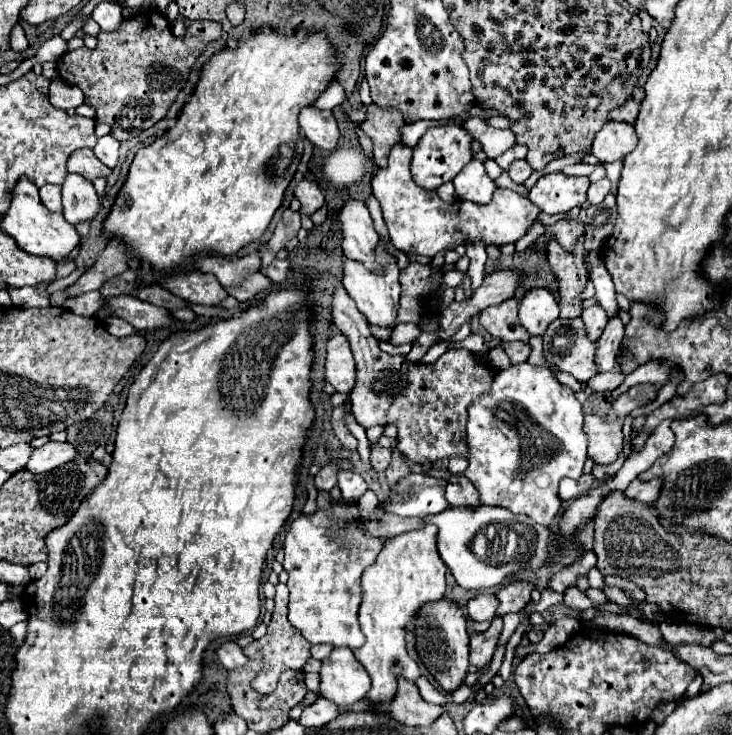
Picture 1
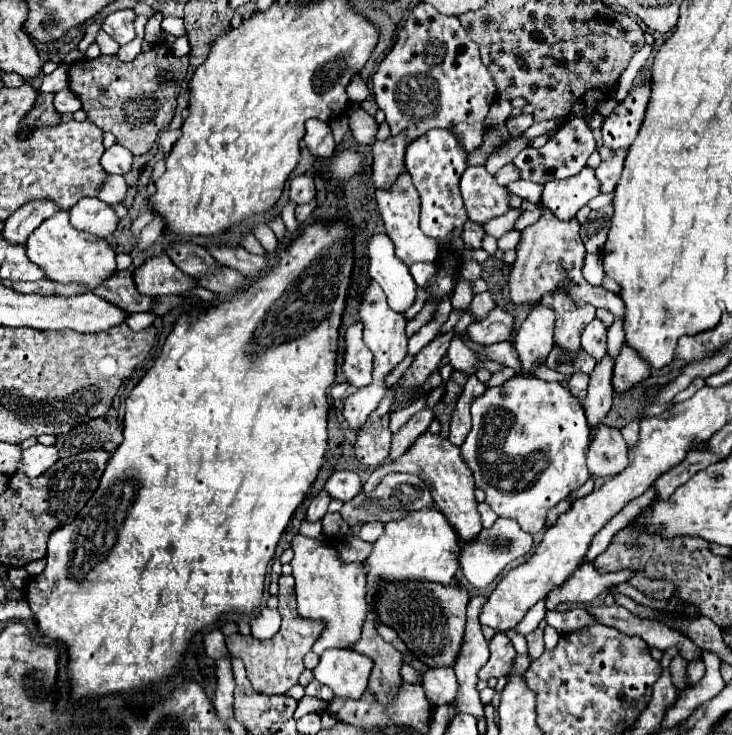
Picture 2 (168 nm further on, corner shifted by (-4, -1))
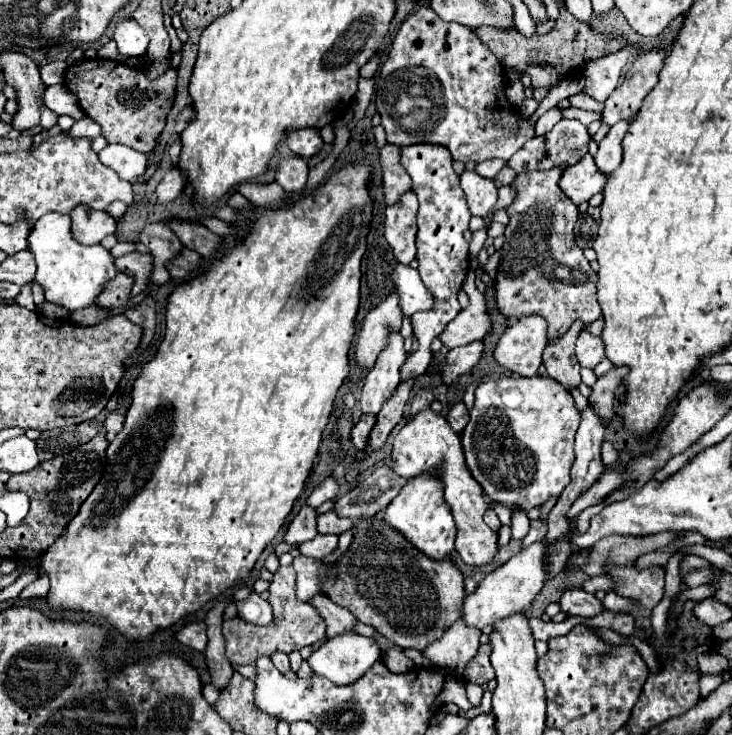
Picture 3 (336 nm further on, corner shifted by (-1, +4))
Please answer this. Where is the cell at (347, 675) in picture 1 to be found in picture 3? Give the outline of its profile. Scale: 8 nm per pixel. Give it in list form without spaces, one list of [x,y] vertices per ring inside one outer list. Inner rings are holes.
[[[343,633],[343,637],[335,637],[325,641],[317,651],[313,651],[313,655],[307,659],[307,663],[311,665],[311,669],[333,681],[335,685],[351,685],[355,681],[359,681],[363,677],[363,673],[381,657],[381,649],[377,645],[377,641],[373,637],[363,637],[359,633]]]

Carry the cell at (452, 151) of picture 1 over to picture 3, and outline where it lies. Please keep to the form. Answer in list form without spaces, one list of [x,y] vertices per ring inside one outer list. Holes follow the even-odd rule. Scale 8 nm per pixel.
[[[409,145],[401,149],[401,165],[413,179],[413,191],[419,197],[419,215],[417,215],[417,261],[419,275],[427,291],[433,295],[433,307],[411,315],[413,333],[419,341],[415,353],[405,361],[401,377],[411,377],[411,373],[423,375],[431,363],[431,341],[441,335],[447,321],[451,321],[459,311],[457,293],[463,285],[463,279],[469,271],[469,245],[463,239],[463,233],[469,227],[469,207],[463,189],[459,187],[459,175],[453,171],[453,157],[443,145]]]

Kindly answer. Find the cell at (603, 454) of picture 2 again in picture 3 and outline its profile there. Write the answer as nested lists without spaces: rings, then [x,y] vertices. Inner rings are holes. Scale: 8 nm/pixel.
[[[605,441],[603,447],[601,447],[601,459],[603,459],[603,465],[615,463],[617,457],[619,457],[619,453],[617,453],[617,449],[613,447],[613,443],[611,443],[611,441]]]

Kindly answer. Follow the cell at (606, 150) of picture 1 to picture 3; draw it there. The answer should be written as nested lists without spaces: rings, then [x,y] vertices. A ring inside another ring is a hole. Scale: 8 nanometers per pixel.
[[[651,51],[639,55],[627,69],[625,81],[607,97],[603,109],[603,123],[607,127],[619,121],[633,121],[641,109],[647,93],[657,85],[659,71],[665,59],[665,51]]]

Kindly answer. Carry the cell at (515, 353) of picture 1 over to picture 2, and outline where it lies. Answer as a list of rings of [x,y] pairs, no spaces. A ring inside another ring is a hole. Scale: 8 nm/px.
[[[498,342],[498,344],[490,344],[484,348],[484,354],[488,360],[500,362],[504,366],[514,368],[516,372],[520,372],[520,362],[518,362],[518,354],[514,350],[512,342]]]

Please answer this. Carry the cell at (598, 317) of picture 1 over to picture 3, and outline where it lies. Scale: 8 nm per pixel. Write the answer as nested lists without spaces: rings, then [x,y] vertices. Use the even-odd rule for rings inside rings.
[[[583,329],[579,333],[579,339],[577,339],[577,349],[575,349],[575,355],[581,363],[581,367],[589,367],[589,369],[595,369],[601,359],[605,357],[605,345],[603,345],[603,339],[593,335],[589,329]]]

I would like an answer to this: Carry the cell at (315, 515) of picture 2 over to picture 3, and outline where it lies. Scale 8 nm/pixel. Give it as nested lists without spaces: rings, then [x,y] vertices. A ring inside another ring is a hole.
[[[303,505],[297,517],[289,523],[285,541],[287,543],[305,543],[317,535],[317,513],[313,507]]]

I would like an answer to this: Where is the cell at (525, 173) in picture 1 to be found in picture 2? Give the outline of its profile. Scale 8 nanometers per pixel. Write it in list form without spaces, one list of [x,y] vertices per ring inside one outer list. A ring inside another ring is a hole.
[[[506,164],[504,168],[500,168],[500,170],[494,174],[494,178],[496,178],[496,182],[498,182],[500,186],[508,186],[510,182],[518,180],[518,168],[516,168],[514,164]]]

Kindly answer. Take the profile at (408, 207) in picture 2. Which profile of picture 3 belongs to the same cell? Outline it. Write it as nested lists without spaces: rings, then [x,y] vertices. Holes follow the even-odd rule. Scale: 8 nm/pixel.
[[[413,191],[401,195],[395,205],[385,209],[385,239],[391,245],[395,259],[409,265],[415,259],[415,235],[417,235],[417,197]]]

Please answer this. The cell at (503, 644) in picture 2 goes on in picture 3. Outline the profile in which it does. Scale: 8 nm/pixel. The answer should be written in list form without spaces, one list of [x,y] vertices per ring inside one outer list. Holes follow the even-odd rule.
[[[491,643],[481,645],[479,653],[469,661],[469,665],[467,665],[465,673],[463,673],[465,681],[483,685],[483,683],[489,683],[495,677],[495,669],[491,667],[489,655],[491,655]]]

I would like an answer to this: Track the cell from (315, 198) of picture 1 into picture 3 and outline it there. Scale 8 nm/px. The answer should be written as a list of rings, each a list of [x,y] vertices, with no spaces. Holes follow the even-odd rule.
[[[289,157],[281,161],[279,171],[277,171],[277,183],[287,191],[287,193],[297,193],[305,187],[307,183],[307,171],[309,165],[301,157]]]

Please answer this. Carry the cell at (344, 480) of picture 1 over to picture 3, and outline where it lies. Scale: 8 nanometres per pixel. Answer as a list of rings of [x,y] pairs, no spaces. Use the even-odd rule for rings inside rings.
[[[327,477],[327,479],[325,479],[325,481],[323,481],[323,483],[309,495],[307,505],[311,505],[311,507],[319,507],[321,503],[333,499],[337,493],[339,493],[339,483],[337,483],[337,479],[335,479],[335,477]]]

